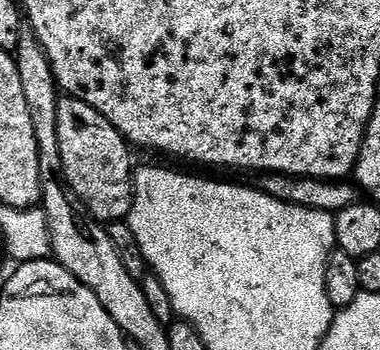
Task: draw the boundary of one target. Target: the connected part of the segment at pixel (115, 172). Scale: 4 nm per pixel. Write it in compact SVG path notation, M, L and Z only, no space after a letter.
M64 95L58 103L58 143L62 151L64 180L88 214L101 223L125 220L132 209L134 164L132 165L133 150L124 136L102 114L94 111L94 107L82 103L76 97Z

